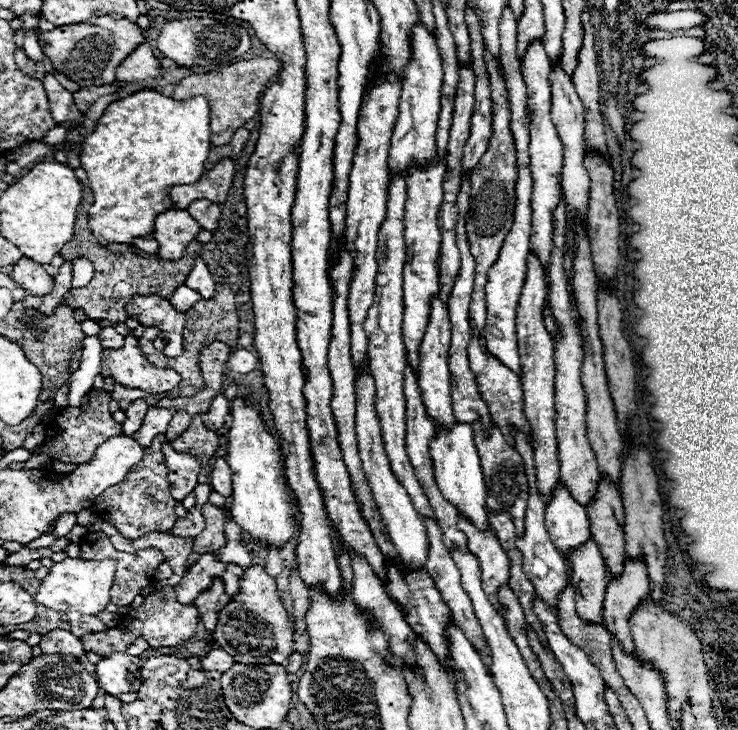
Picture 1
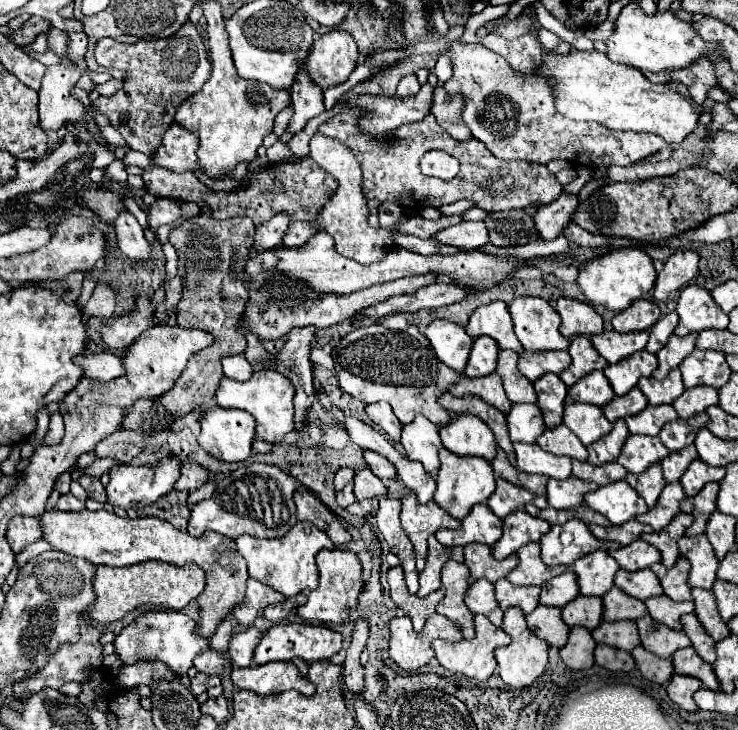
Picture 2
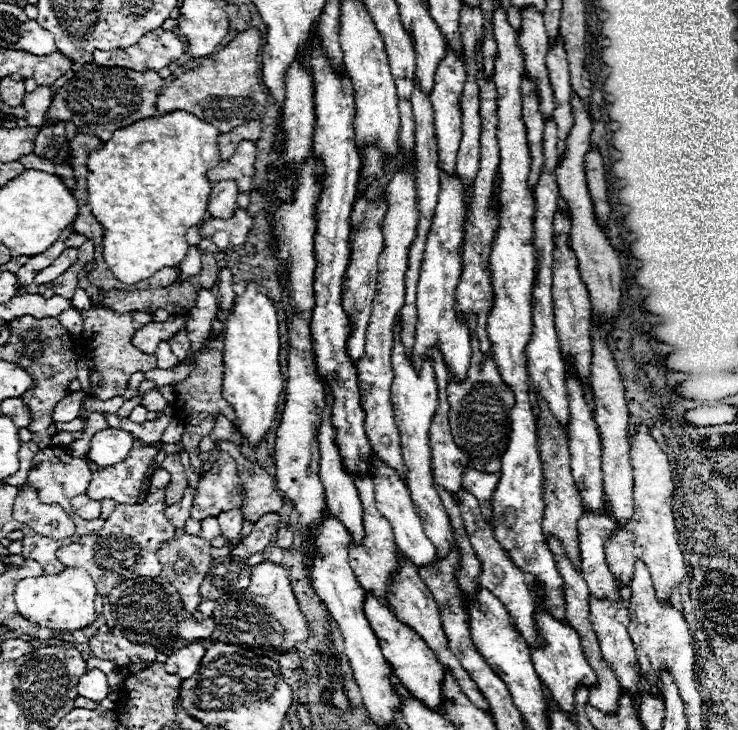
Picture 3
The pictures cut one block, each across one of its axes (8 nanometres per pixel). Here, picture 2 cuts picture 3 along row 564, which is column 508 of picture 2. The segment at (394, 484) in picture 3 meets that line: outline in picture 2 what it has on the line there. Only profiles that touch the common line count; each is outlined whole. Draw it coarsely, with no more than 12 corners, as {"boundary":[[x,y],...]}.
{"boundary":[[514,404],[506,416],[512,442],[534,444],[546,430],[536,404]]}

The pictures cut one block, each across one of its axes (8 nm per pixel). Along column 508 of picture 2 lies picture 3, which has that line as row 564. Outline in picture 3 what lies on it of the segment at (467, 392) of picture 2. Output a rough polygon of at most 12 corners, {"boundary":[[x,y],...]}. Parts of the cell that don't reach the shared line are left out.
{"boundary":[[400,552],[390,604],[414,628],[462,692],[490,712],[476,682],[450,652],[440,610]]}

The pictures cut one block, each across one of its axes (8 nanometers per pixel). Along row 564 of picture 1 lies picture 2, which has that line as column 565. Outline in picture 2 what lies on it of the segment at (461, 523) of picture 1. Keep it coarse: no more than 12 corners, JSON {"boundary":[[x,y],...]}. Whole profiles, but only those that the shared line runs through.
{"boundary":[[550,480],[548,504],[568,510],[584,504],[594,482]]}

